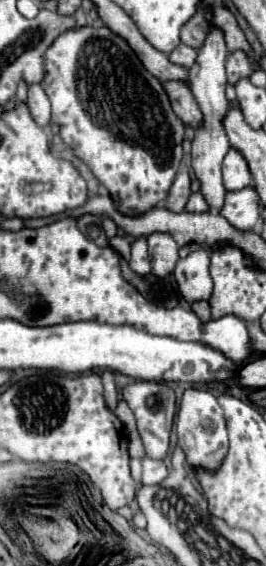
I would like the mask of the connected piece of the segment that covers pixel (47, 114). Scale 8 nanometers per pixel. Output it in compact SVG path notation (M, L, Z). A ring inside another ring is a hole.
M29 85L29 111L41 127L51 121L51 103L41 85Z

